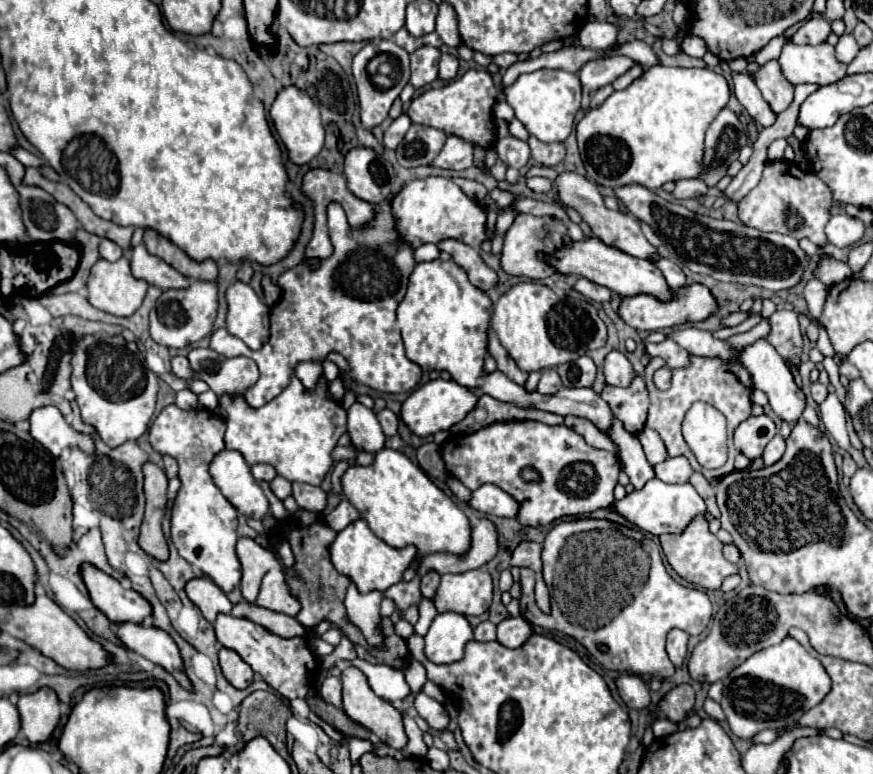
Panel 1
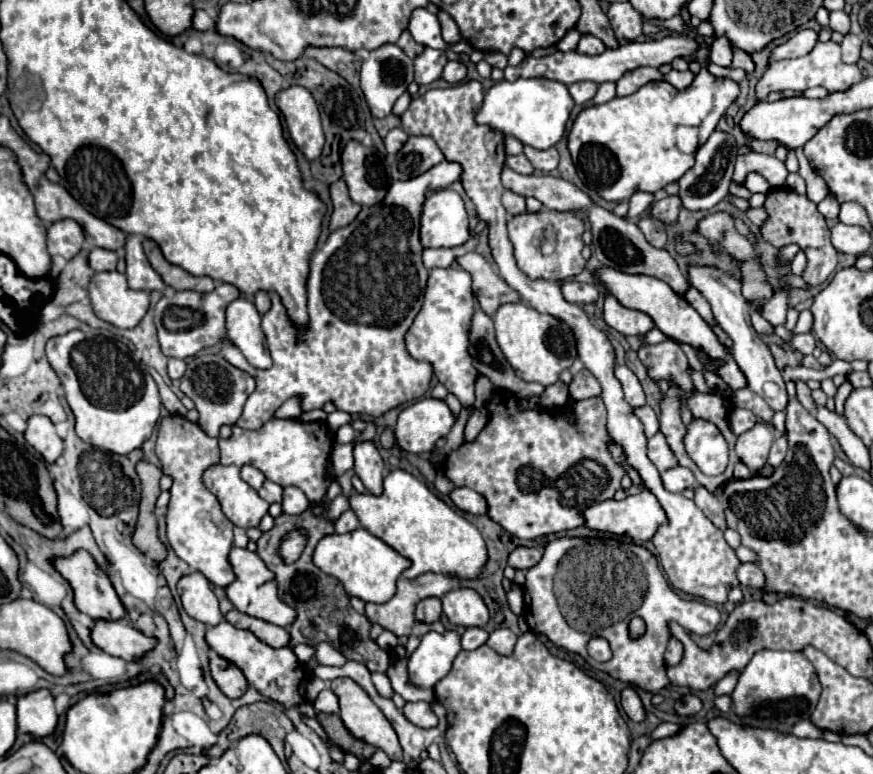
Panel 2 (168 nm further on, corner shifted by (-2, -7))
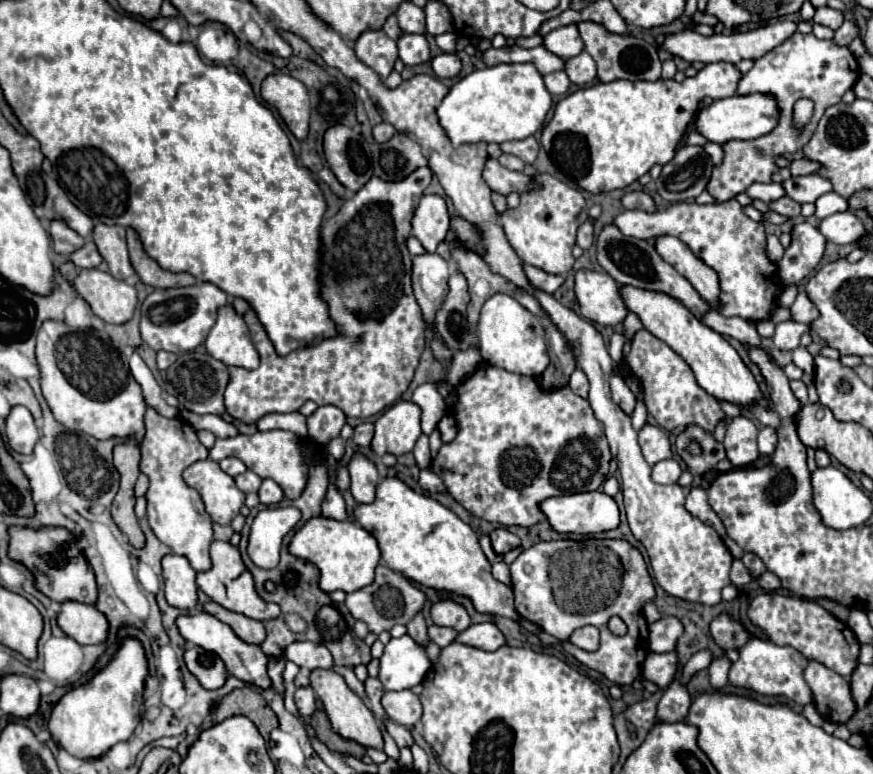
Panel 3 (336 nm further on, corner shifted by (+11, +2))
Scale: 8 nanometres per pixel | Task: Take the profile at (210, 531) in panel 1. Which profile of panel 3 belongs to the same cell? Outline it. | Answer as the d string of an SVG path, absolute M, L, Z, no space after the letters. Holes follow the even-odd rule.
M152 407L146 409L146 435L142 439L142 463L140 471L150 477L150 487L146 491L148 499L148 523L156 537L172 549L172 553L182 555L190 561L196 571L208 571L212 567L210 561L210 543L212 543L212 519L204 509L202 497L196 489L188 487L182 479L182 471L200 461L208 459L208 449L198 441L196 431L182 417L162 417Z

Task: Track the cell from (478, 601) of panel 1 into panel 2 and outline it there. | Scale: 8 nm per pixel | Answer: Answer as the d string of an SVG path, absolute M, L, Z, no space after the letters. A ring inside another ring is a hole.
M459 588L447 592L443 596L443 614L455 626L471 628L471 626L485 626L489 620L489 612L481 596L471 588Z

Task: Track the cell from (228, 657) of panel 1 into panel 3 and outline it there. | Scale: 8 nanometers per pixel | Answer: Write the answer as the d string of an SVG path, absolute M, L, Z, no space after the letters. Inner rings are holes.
M188 645L184 653L184 661L190 673L202 683L202 687L218 689L226 683L228 671L226 671L224 661L218 655L204 651L198 645Z

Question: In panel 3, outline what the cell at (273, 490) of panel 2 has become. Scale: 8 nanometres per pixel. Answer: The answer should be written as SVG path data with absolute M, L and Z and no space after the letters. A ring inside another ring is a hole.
M246 471L246 473L238 475L238 477L234 477L234 481L236 481L236 487L240 491L244 491L244 493L256 493L260 489L260 485L262 485L262 479L252 471Z

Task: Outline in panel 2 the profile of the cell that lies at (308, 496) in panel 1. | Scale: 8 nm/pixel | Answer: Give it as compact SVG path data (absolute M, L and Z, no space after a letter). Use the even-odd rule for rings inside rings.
M287 486L287 488L283 488L281 508L285 514L303 514L309 508L309 500L299 488Z

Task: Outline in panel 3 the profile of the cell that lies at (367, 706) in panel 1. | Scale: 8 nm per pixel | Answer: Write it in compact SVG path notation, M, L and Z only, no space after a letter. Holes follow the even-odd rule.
M314 669L310 675L310 685L316 691L316 695L320 697L320 701L324 703L328 719L338 735L342 735L344 739L358 741L364 747L374 747L378 751L384 749L382 731L380 731L380 725L378 725L374 713L364 705L364 701L358 695L354 695L354 691L350 691L346 687L346 681L342 679L342 675L338 675L334 669Z

